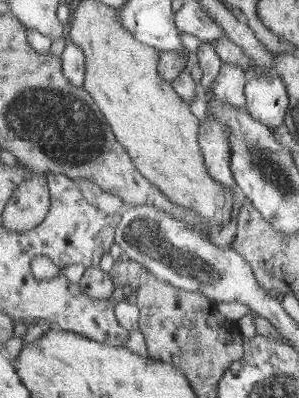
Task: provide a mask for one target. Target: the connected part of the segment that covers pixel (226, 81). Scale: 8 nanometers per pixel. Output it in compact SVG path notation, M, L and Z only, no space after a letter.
M223 63L221 72L212 85L213 96L216 100L233 104L236 108L245 109L246 94L245 69L233 63Z

